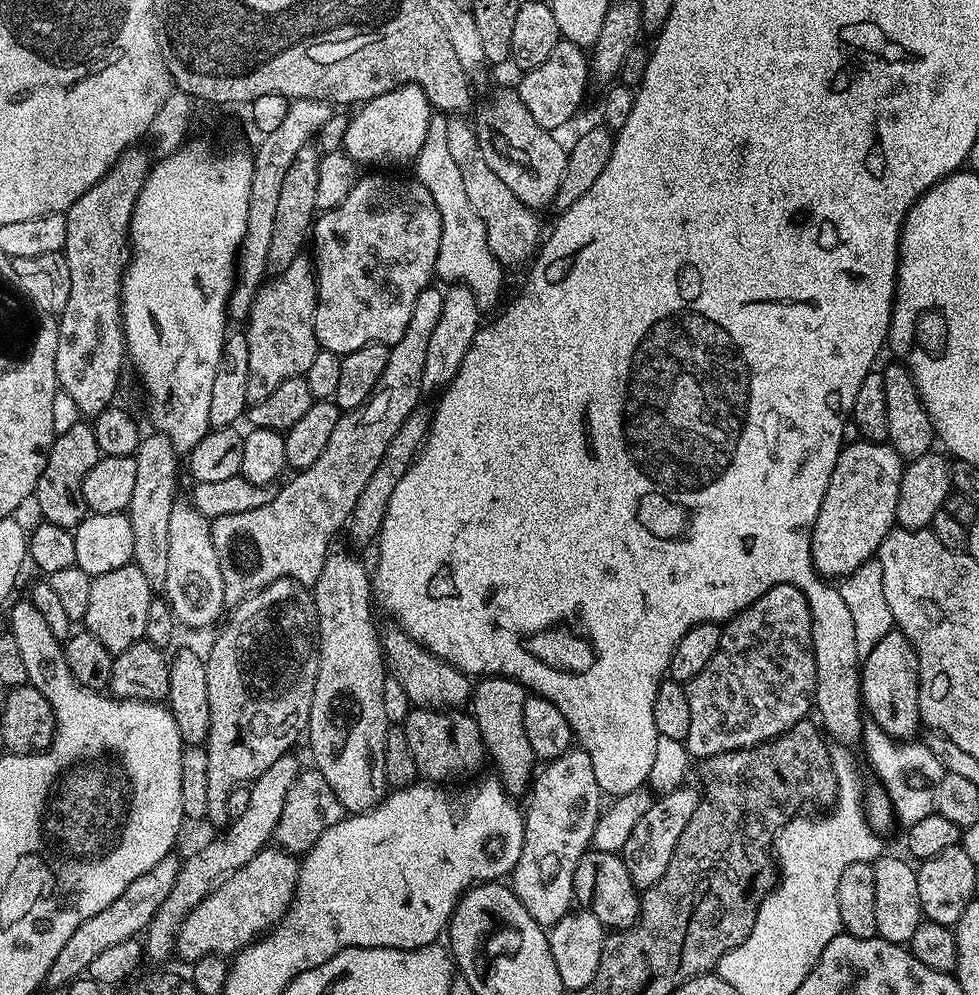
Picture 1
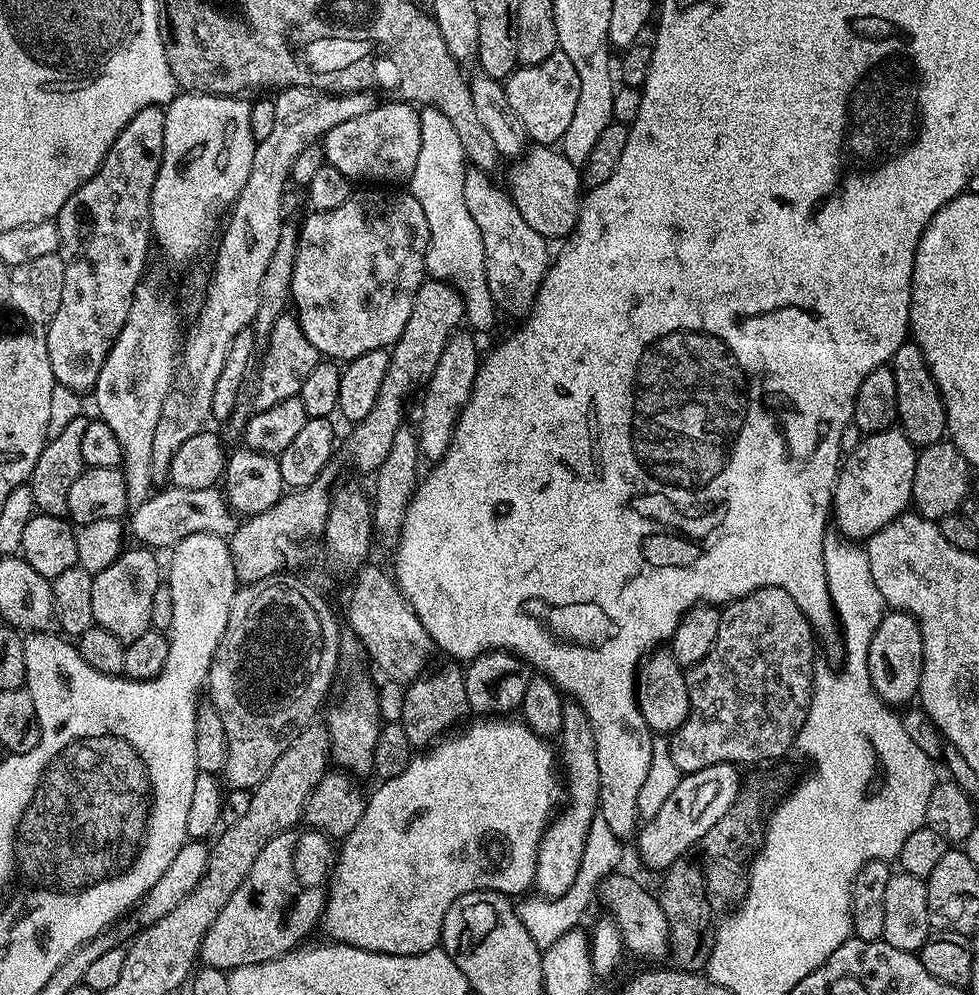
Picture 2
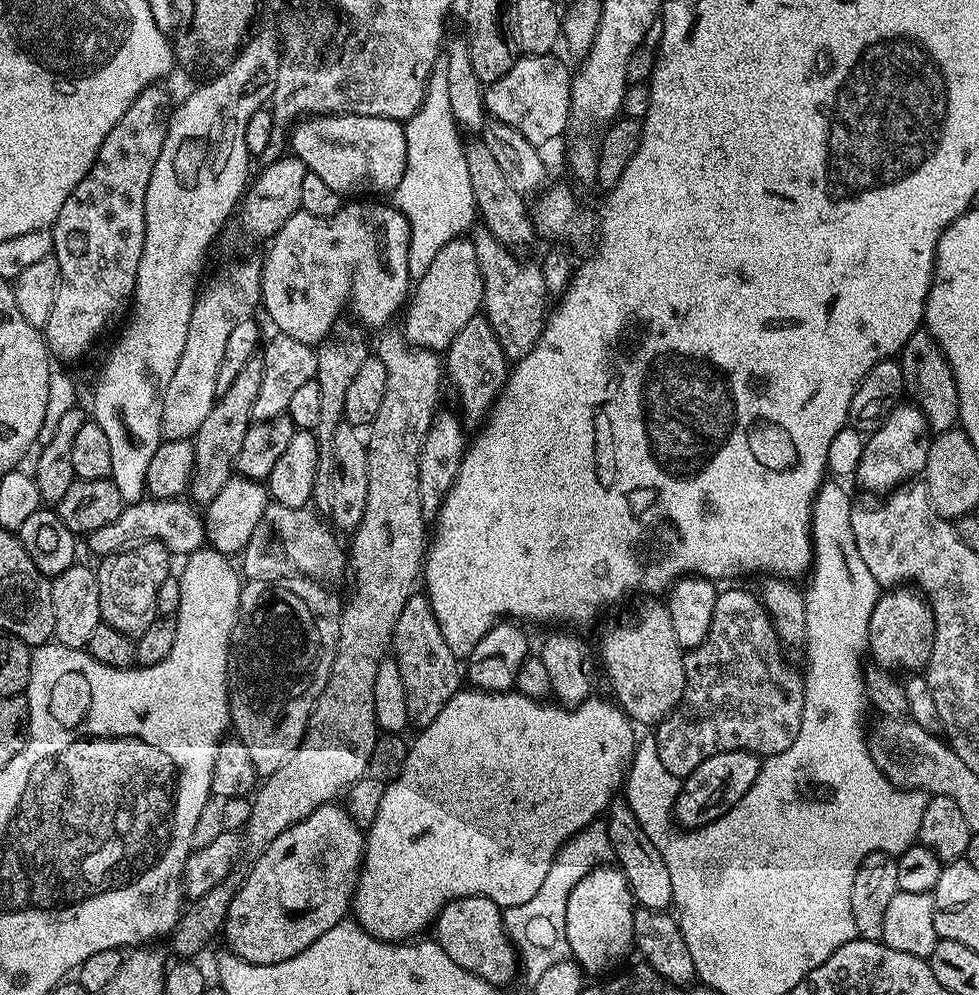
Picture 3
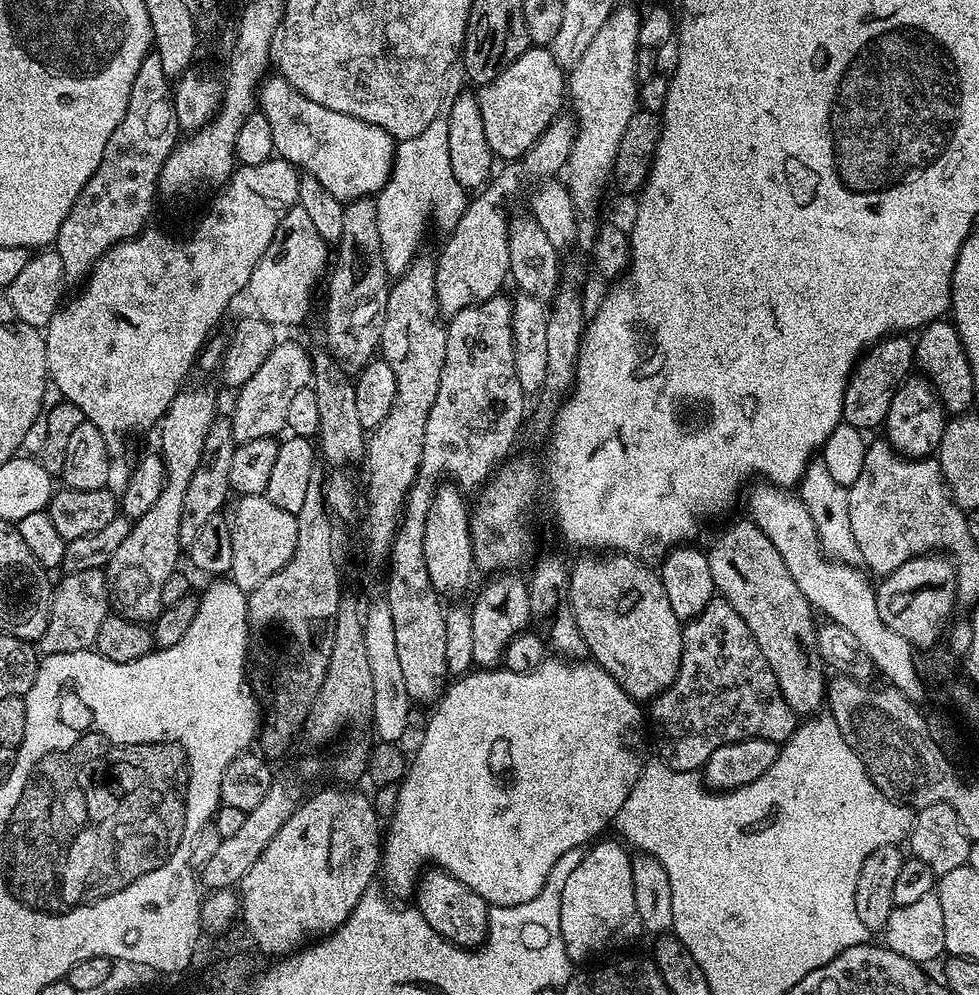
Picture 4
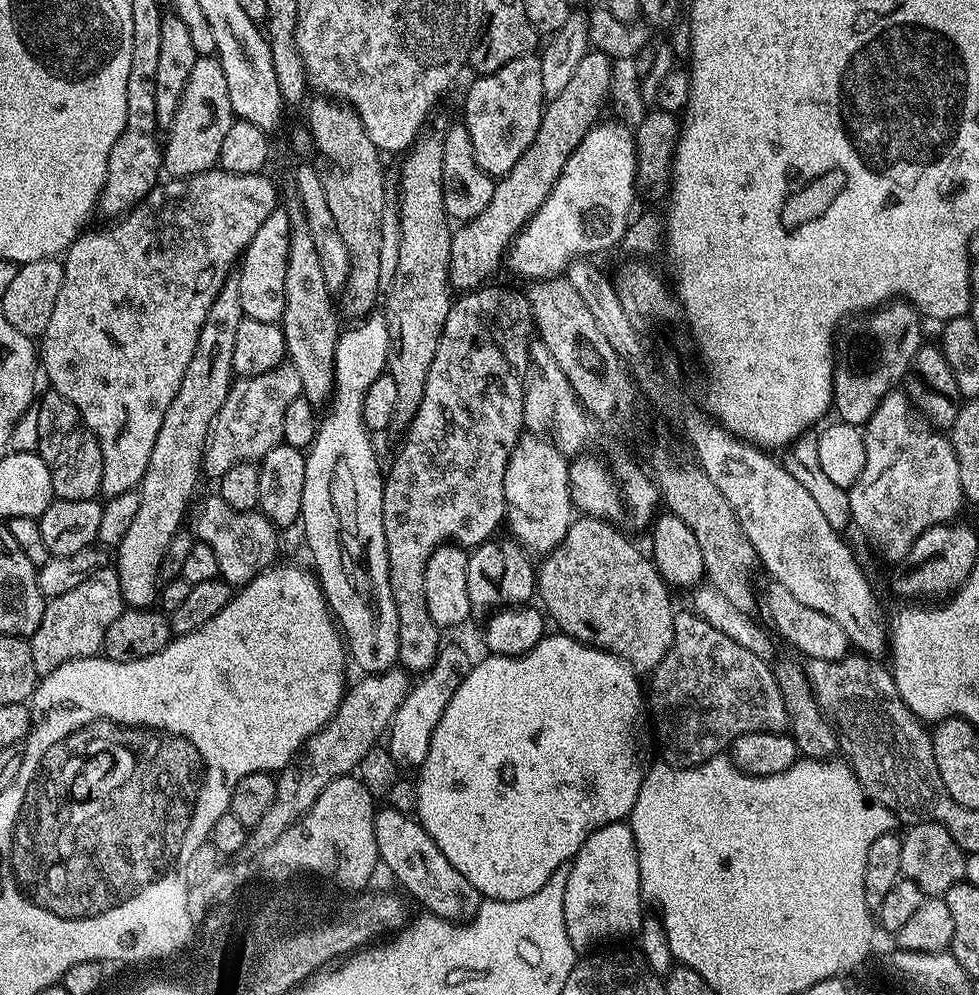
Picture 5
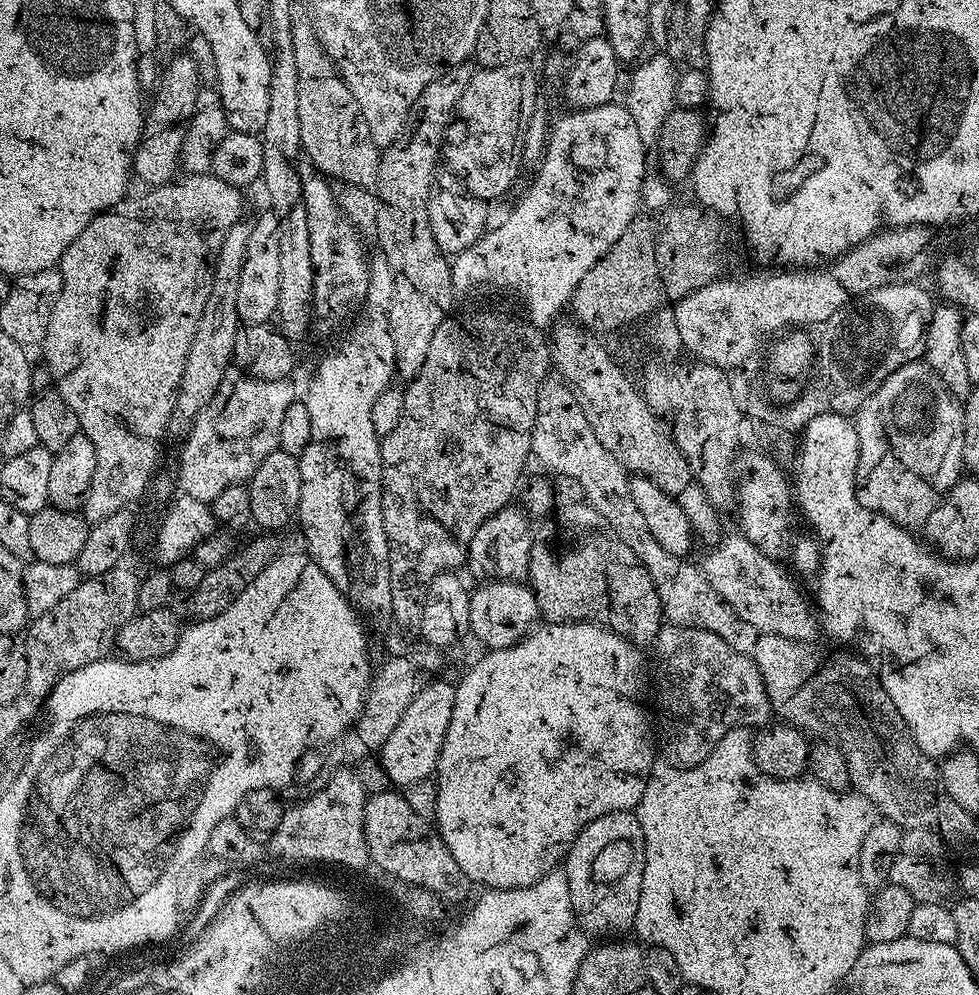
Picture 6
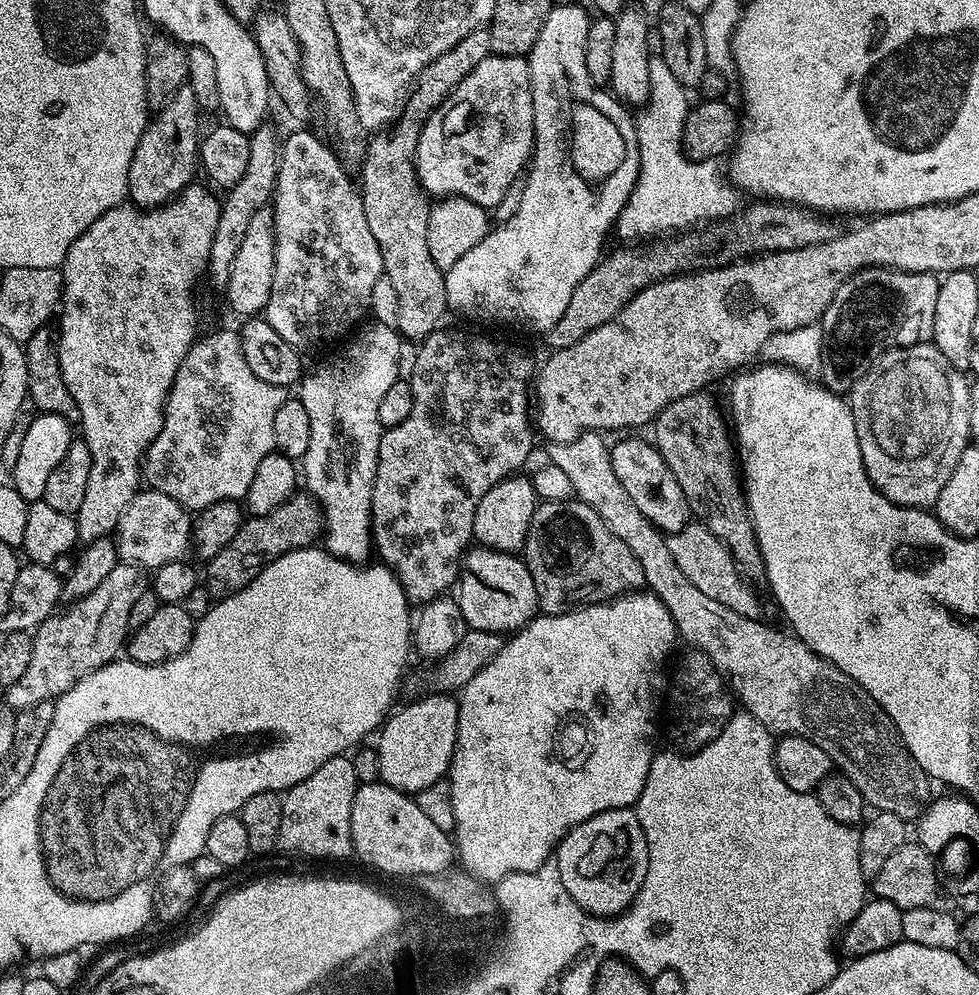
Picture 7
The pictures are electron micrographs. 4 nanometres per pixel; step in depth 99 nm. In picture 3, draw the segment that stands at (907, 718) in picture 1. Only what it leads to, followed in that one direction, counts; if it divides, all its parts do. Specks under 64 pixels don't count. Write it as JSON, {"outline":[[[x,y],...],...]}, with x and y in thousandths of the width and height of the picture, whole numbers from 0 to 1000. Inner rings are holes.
{"outline":[[[911,589],[906,592],[893,609],[893,617],[887,622],[887,650],[898,670],[906,671],[912,677],[936,677],[947,672],[950,657],[954,657],[954,617],[947,602],[935,590]]]}

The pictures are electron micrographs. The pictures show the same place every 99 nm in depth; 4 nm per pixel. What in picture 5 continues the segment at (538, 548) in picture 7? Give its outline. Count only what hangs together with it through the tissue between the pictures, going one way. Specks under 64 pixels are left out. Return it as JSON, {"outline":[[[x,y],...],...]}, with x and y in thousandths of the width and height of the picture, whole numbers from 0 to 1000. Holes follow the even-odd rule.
{"outline":[[[592,517],[587,520],[578,533],[578,541],[561,559],[551,564],[547,577],[547,595],[551,606],[559,622],[569,627],[577,639],[604,647],[634,659],[645,667],[651,676],[665,676],[678,663],[688,641],[688,610],[681,587],[674,579],[674,574],[661,558],[658,559],[629,532],[628,526],[612,519]]]}

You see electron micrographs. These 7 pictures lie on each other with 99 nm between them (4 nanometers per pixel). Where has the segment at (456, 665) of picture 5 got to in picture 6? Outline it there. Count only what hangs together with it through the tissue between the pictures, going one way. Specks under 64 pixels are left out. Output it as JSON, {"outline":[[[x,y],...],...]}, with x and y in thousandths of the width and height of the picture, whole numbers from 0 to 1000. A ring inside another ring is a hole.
{"outline":[[[446,681],[439,684],[415,710],[415,718],[402,730],[402,738],[394,742],[394,746],[388,751],[386,765],[392,771],[392,776],[401,784],[404,790],[416,790],[436,784],[445,775],[447,758],[451,754],[451,746],[456,742],[456,734],[460,730],[460,718],[464,714],[464,702],[466,701],[466,687],[463,684]]]}

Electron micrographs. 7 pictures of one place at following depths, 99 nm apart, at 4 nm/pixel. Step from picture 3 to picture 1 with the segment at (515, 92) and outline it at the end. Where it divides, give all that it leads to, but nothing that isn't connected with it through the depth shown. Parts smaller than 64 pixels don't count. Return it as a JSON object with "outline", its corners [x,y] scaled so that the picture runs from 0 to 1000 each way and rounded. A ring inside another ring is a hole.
{"outline":[[[574,38],[554,66],[538,69],[532,76],[535,77],[531,80],[529,91],[533,107],[541,111],[550,127],[569,131],[591,111],[597,101],[597,91],[603,85],[603,58],[596,47]]]}

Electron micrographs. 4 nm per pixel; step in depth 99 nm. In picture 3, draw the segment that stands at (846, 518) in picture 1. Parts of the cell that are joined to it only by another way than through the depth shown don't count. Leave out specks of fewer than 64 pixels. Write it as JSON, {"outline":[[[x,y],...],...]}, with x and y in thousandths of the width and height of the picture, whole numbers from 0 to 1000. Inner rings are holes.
{"outline":[[[920,404],[905,419],[901,428],[883,443],[880,464],[876,464],[872,482],[887,494],[907,496],[939,479],[946,468],[946,456],[952,447],[948,425],[944,423],[942,412],[931,404]]]}

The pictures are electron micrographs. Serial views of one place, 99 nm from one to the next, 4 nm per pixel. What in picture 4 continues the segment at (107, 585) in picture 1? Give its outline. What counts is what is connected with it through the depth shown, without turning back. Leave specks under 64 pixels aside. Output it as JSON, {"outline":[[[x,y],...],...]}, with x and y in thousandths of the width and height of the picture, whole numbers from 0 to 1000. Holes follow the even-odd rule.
{"outline":[[[189,388],[184,395],[174,404],[174,408],[168,413],[168,419],[163,421],[161,433],[163,433],[163,447],[161,453],[168,459],[168,487],[165,496],[157,504],[157,509],[149,513],[132,530],[125,549],[116,553],[112,565],[108,568],[110,581],[110,606],[113,614],[125,621],[133,621],[133,625],[154,628],[161,621],[161,617],[168,611],[165,605],[165,592],[169,590],[170,581],[176,575],[181,574],[186,550],[183,545],[183,521],[186,518],[187,496],[190,495],[191,485],[202,472],[203,464],[206,461],[207,448],[218,425],[223,421],[221,414],[221,398],[212,390],[195,390]]]}

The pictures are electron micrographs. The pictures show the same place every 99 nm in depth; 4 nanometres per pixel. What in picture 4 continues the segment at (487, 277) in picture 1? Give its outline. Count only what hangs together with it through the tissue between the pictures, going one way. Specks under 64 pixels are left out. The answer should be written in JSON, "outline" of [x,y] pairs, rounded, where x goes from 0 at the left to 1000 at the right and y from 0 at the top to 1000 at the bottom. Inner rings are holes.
{"outline":[[[446,118],[422,141],[412,141],[406,146],[399,178],[383,198],[391,261],[398,277],[409,276],[416,269],[415,250],[428,243],[437,218],[441,217],[453,231],[467,225],[473,214],[470,205],[478,208],[480,200],[478,193],[470,197],[472,189],[460,163],[457,118]]]}

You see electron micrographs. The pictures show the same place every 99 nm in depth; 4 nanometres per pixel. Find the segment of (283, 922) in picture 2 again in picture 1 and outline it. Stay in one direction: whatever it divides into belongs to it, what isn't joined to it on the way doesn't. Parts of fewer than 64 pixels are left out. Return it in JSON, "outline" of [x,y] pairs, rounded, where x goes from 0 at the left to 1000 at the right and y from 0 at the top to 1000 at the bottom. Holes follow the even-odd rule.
{"outline":[[[282,850],[268,853],[263,860],[255,862],[255,866],[251,866],[251,870],[247,870],[247,874],[221,889],[220,894],[188,922],[180,937],[179,960],[192,967],[211,960],[240,961],[254,947],[281,933],[294,918],[302,901],[305,877],[306,869],[299,857]]]}

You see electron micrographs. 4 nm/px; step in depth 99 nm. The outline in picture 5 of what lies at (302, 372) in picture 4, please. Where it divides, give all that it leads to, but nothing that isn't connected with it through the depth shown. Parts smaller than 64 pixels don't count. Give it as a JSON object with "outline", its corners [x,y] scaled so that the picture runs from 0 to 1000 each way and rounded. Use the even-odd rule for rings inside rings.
{"outline":[[[296,364],[272,376],[242,381],[233,393],[227,412],[223,412],[217,422],[212,446],[208,449],[207,477],[211,481],[213,478],[217,484],[224,483],[231,472],[235,472],[235,468],[265,463],[276,452],[280,452],[280,448],[290,441],[288,423],[292,420],[292,408],[307,401],[309,393],[308,380]]]}

